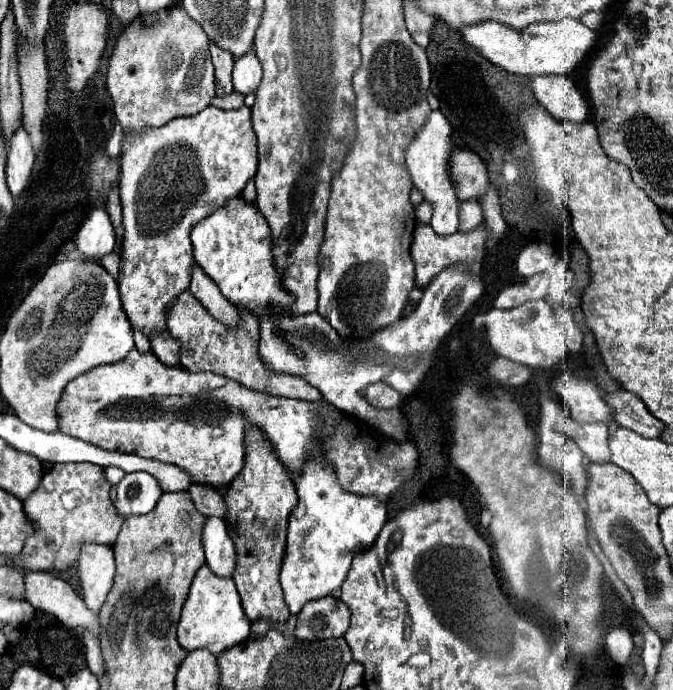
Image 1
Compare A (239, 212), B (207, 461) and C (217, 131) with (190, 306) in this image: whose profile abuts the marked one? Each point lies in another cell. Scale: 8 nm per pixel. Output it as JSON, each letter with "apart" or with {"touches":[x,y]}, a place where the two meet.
{"A":{"touches":[252,313]},"B":{"touches":[248,386]},"C":{"touches":[170,308]}}

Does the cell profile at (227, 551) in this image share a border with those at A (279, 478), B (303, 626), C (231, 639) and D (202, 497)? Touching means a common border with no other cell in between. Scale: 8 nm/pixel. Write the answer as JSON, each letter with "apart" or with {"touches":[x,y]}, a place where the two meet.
{"A":{"touches":[233,544]},"B":"apart","C":{"touches":[215,573]},"D":{"touches":[216,517]}}

